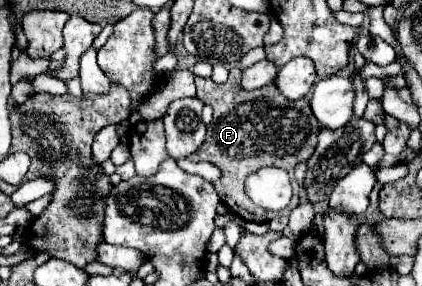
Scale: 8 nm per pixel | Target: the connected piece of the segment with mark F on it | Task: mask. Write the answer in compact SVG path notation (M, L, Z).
M240 68L230 70L230 78L226 84L216 84L212 78L195 77L198 98L214 108L214 120L208 124L204 144L198 148L196 154L190 156L190 160L212 162L222 170L222 176L218 182L214 182L214 188L232 214L280 216L276 212L262 210L260 206L256 206L244 190L244 180L246 176L264 166L284 168L288 170L288 174L292 174L298 162L304 162L314 154L314 148L318 144L316 138L322 126L310 110L308 98L288 100L282 96L276 84L268 84L248 92L242 88L240 80L242 80Z

